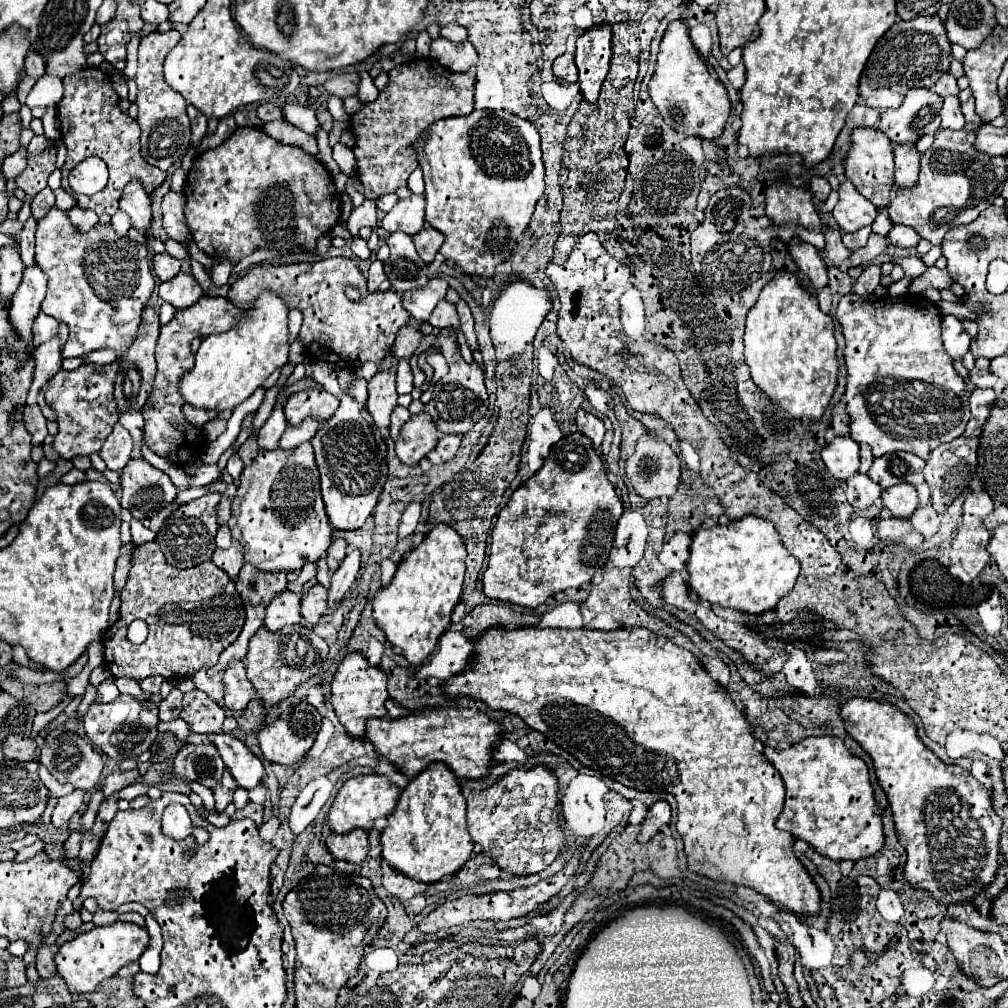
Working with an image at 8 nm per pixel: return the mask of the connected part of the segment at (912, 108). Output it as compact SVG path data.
M910 90L898 110L884 110L880 114L878 130L884 132L892 144L916 144L924 134L936 136L940 126L942 98L932 90Z

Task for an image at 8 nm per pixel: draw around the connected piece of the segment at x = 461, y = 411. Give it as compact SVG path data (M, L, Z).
M448 330L440 332L436 346L440 346L444 358L448 360L450 372L440 382L434 384L432 400L426 404L426 412L432 416L436 428L442 434L464 436L488 410L488 390L484 386L484 370L476 362L474 364L464 362L464 358L460 356L460 352L456 348L456 342Z

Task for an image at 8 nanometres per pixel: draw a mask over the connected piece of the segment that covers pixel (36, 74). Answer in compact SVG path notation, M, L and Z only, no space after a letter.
M30 50L28 56L26 56L26 62L24 62L24 72L30 78L42 78L46 74L46 70L44 70L44 58L38 52Z

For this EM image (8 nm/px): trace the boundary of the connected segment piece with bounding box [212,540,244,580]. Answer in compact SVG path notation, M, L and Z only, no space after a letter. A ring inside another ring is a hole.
M232 542L230 548L222 550L222 548L216 548L214 554L212 554L212 562L222 568L232 580L238 576L242 564L244 564L244 558L242 558L242 544L240 542Z

